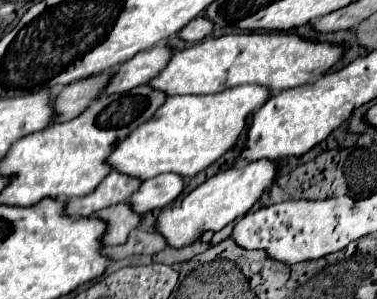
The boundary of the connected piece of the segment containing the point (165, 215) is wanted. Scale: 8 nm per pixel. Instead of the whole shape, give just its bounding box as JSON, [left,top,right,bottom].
[156,160,278,248]

